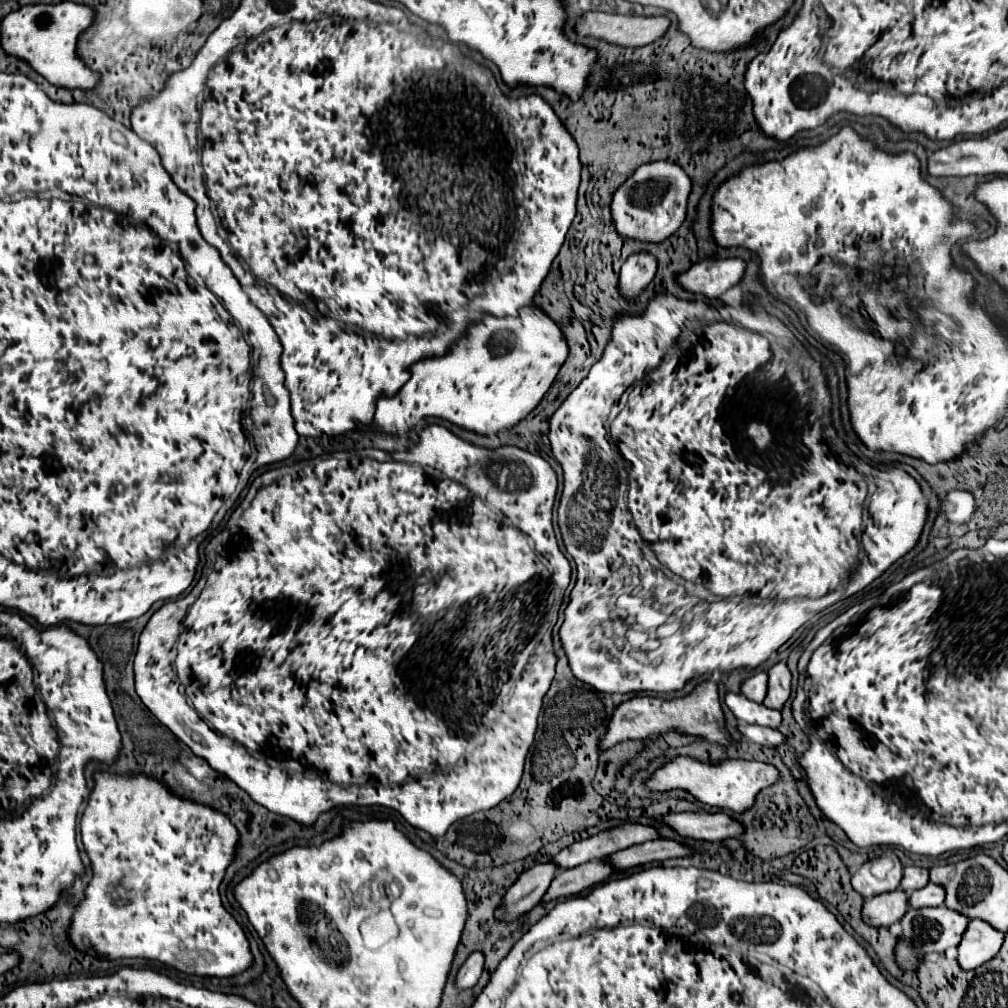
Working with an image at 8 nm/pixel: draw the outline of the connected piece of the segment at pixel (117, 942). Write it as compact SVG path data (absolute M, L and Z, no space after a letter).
M97 773L95 789L81 819L81 835L95 873L85 891L85 901L77 905L73 925L69 927L73 945L105 959L155 959L193 975L231 977L251 965L253 955L247 937L239 923L223 909L219 897L219 883L239 839L237 829L223 813L171 795L165 785L149 777Z

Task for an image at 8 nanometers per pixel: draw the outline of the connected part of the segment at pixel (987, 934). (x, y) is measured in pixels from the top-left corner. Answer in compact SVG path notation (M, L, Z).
M973 919L969 929L963 933L959 945L959 965L963 969L977 969L997 955L1005 941L1005 931L991 927L983 919Z

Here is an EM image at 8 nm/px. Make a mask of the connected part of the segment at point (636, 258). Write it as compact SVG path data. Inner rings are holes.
M641 251L641 253L631 255L621 269L621 277L619 277L621 293L625 293L627 297L639 295L641 289L645 289L651 283L651 279L655 277L657 265L659 265L659 261L651 253Z

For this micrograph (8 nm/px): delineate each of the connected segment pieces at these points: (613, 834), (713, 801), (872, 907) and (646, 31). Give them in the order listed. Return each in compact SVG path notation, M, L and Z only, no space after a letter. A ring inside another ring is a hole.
M623 823L565 847L551 861L561 865L561 869L571 869L581 863L593 859L605 859L617 851L629 849L645 841L655 841L655 839L661 839L657 827L643 825L643 823Z
M677 757L669 761L663 769L659 769L651 781L647 783L651 789L667 791L667 789L683 789L689 795L697 797L699 801L713 805L713 807L727 807L735 813L741 813L749 809L755 801L755 795L765 789L775 785L781 779L779 769L771 763L757 763L757 761L741 761L741 759L727 759L717 765L705 765L699 763L691 757Z
M903 889L881 893L863 905L863 921L873 927L889 927L903 919L909 909L909 895Z
M585 13L583 21L577 25L577 33L601 37L623 47L641 47L659 41L669 27L669 17Z

